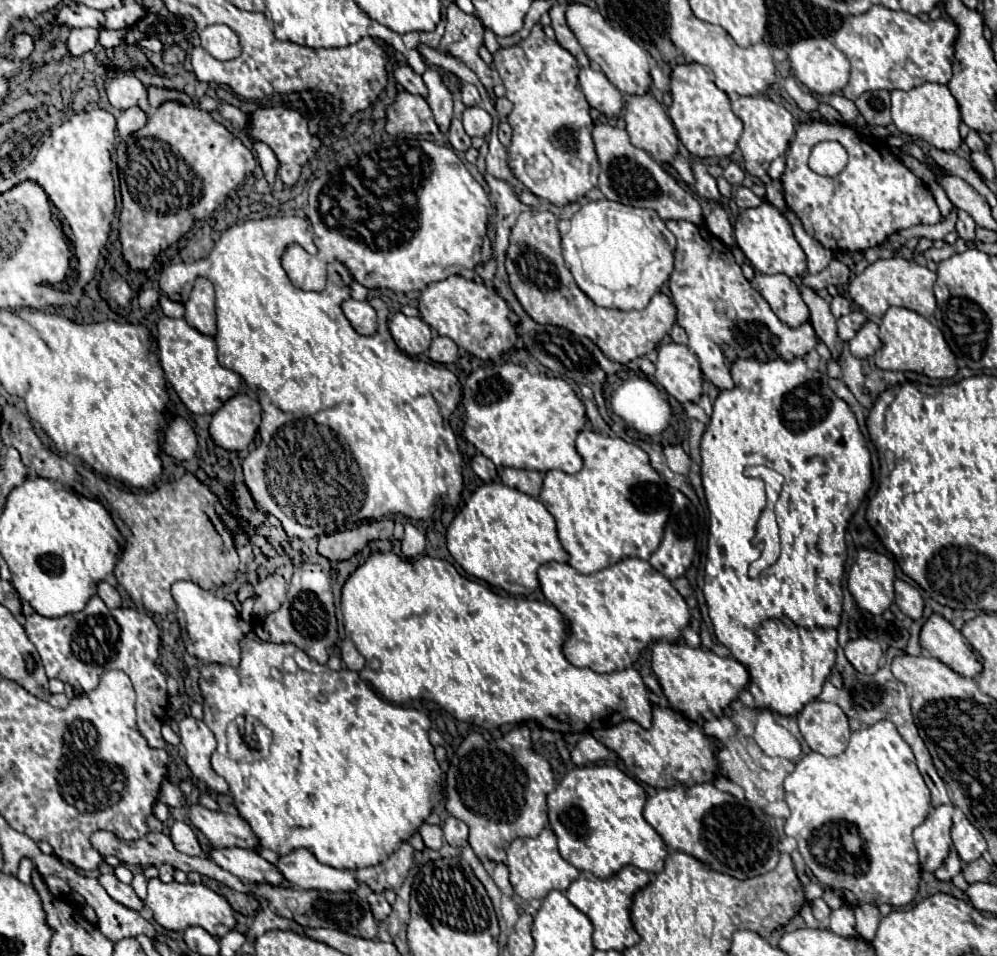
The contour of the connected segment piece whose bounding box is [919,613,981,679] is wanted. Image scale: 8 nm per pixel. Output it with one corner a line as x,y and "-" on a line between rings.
933,613
919,633
919,643
931,657
939,657
939,661
947,661
951,669
963,673
963,677
975,677
981,669
981,661
977,659
971,645
967,645
961,631
957,631
947,619
939,613

